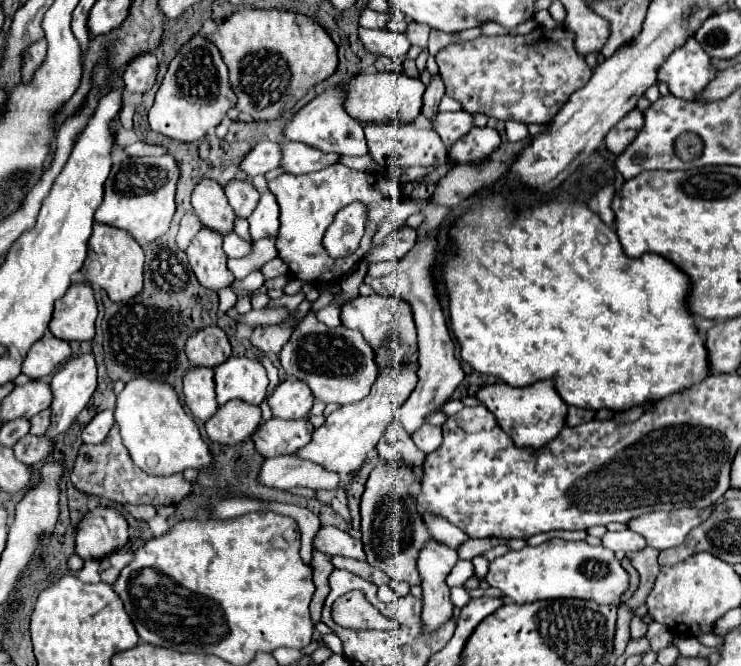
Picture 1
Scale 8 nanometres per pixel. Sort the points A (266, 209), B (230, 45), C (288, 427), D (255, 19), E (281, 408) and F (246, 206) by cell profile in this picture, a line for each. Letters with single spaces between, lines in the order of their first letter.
A
B D
C
E
F

